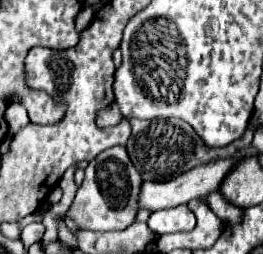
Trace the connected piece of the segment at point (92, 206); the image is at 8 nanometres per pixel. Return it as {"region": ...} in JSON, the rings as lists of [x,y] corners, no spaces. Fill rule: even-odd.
{"region":[[[124,147],[106,149],[86,167],[84,183],[78,187],[76,199],[68,215],[82,227],[90,231],[124,231],[136,221],[138,213],[138,193],[142,187],[142,177],[134,169]]]}

